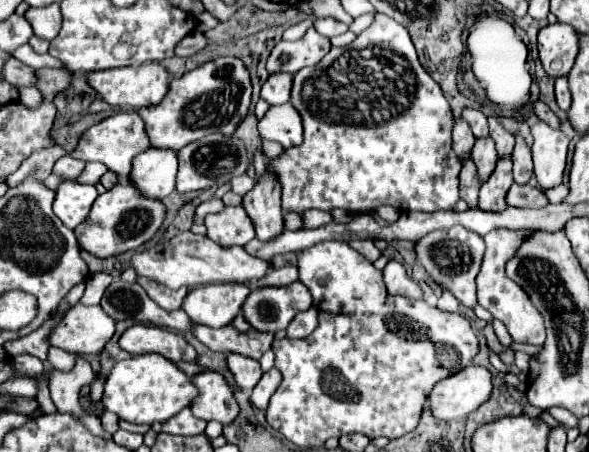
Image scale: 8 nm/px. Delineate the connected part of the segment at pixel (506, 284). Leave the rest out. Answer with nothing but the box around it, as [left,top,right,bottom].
[477,228,545,346]

